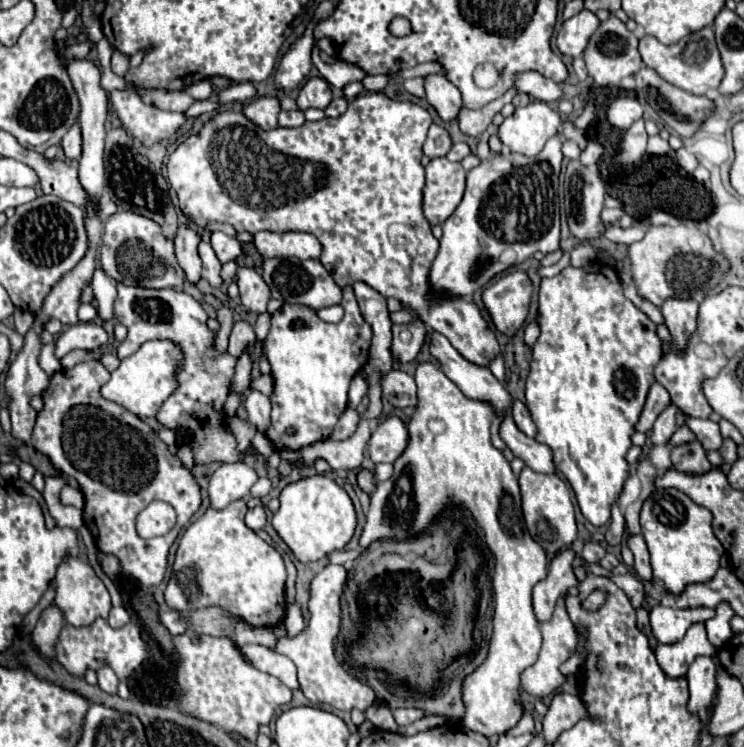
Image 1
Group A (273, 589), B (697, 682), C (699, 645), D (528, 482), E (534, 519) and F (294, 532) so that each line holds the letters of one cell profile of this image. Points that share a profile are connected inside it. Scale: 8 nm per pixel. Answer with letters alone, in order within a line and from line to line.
A
B
C
D E
F

